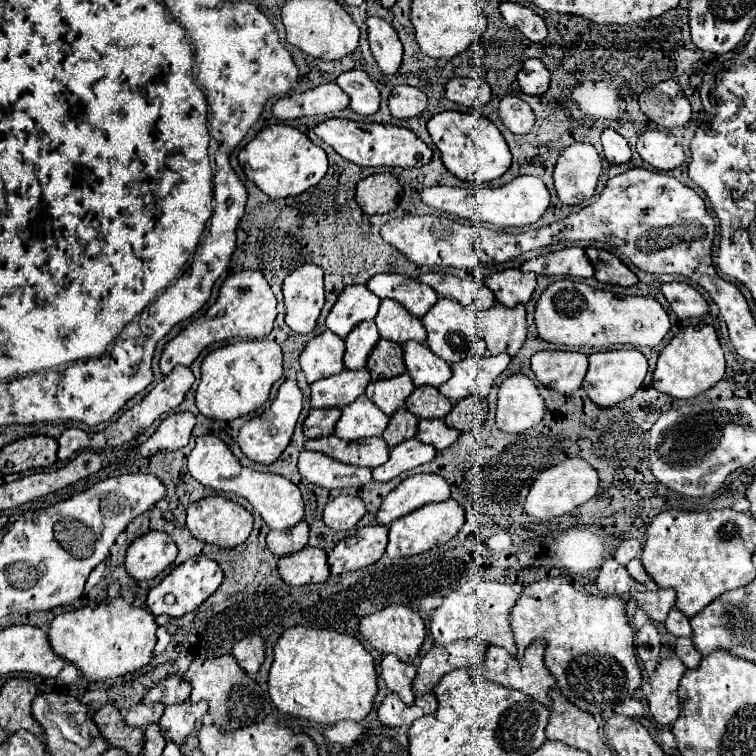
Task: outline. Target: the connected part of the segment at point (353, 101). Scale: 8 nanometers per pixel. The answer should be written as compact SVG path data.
M346 71L336 83L348 93L350 109L358 115L372 115L380 107L380 91L364 71Z

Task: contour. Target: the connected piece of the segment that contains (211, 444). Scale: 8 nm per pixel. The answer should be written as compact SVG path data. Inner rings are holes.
M214 435L196 437L196 447L192 449L192 453L188 457L188 471L198 483L202 483L210 489L228 491L228 493L236 493L236 495L244 497L260 513L260 517L264 519L264 523L270 529L280 529L280 531L290 529L304 517L302 493L292 481L288 481L280 475L258 473L248 467L242 467L240 461L234 457L234 453L228 449L228 445Z

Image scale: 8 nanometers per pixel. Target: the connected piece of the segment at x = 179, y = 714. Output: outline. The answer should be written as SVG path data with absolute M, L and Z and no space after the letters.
M190 701L170 705L164 709L164 715L160 719L160 729L166 741L174 741L176 745L182 745L190 731L194 729L194 723L208 711L206 701L200 701L192 705Z

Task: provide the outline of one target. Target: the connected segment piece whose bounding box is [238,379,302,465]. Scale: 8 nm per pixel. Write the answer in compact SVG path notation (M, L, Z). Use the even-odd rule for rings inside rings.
M286 379L280 385L278 395L270 405L270 411L266 411L264 415L256 415L246 425L242 425L242 429L238 433L238 445L240 445L242 453L248 459L252 459L260 465L274 463L282 455L282 451L288 447L288 443L292 439L292 433L294 433L294 425L300 417L300 411L302 411L302 391L296 385L296 381Z

